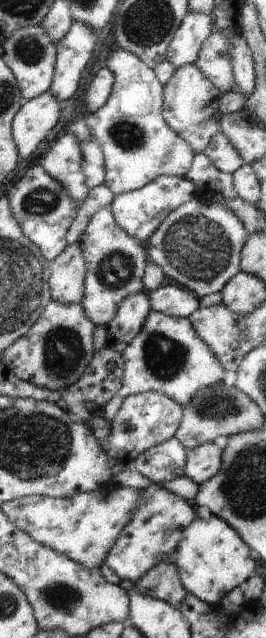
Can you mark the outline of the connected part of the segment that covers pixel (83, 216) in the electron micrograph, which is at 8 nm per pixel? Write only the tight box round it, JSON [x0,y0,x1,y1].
[64,183,115,245]

